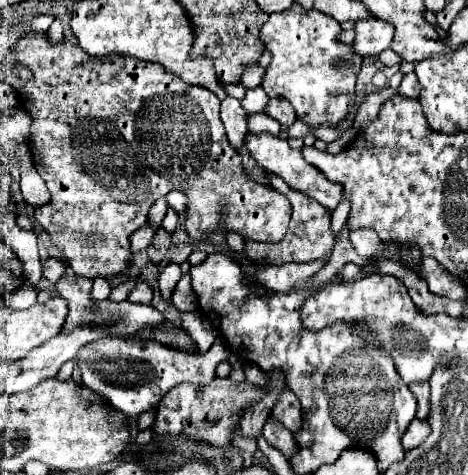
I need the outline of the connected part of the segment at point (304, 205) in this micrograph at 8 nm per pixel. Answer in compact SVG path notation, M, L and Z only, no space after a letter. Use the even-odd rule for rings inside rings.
M270 176L270 186L278 192L282 192L290 202L292 202L292 222L288 233L284 236L284 240L276 242L276 244L258 244L258 242L246 242L246 256L256 262L256 264L272 264L272 266L280 266L280 264L288 264L288 262L312 262L316 258L322 258L326 254L332 252L334 248L334 234L330 230L330 214L328 210L324 210L324 206L320 206L316 200L308 198L302 192L292 190L284 180L280 180L278 176Z

